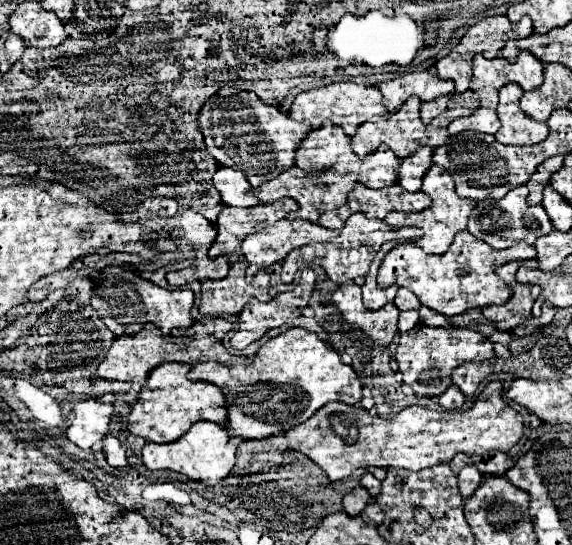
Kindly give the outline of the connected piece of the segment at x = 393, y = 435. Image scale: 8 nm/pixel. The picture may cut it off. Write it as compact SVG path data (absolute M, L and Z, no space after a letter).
M502 383L485 385L467 411L433 411L429 407L405 407L393 419L371 415L359 405L333 401L323 405L309 421L285 433L289 449L307 455L331 481L349 477L357 467L403 467L419 471L437 463L449 463L457 453L483 455L487 451L509 451L523 435L523 417L503 397Z

